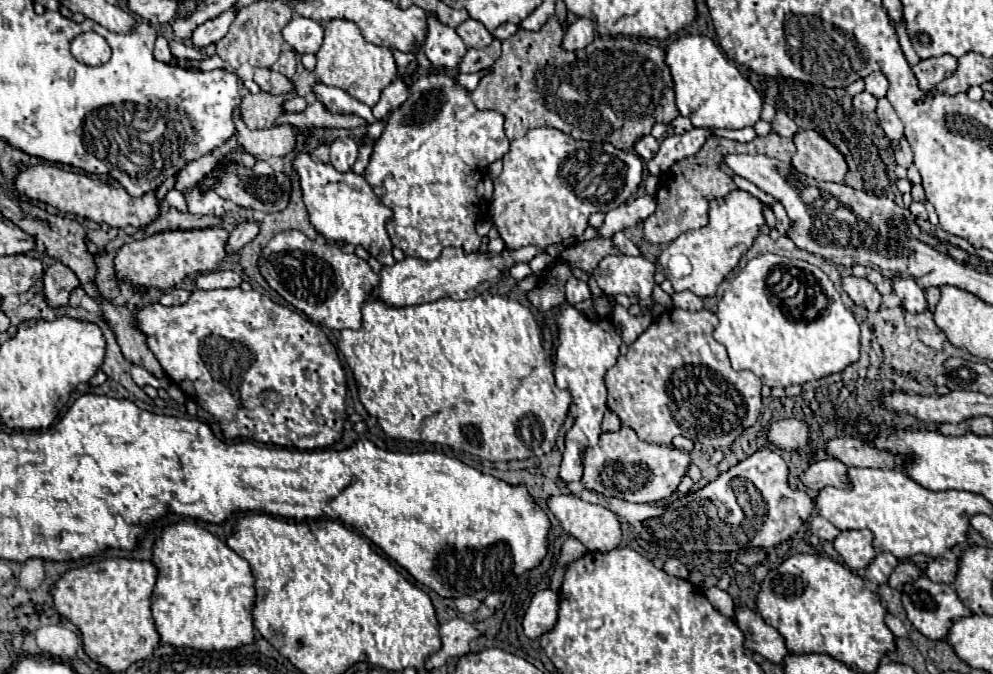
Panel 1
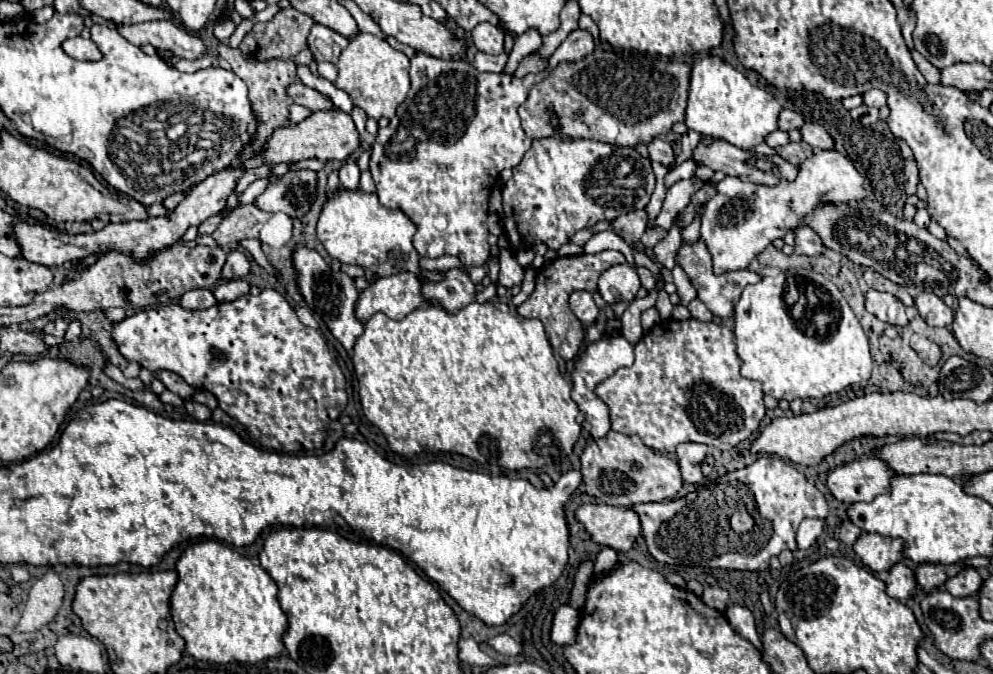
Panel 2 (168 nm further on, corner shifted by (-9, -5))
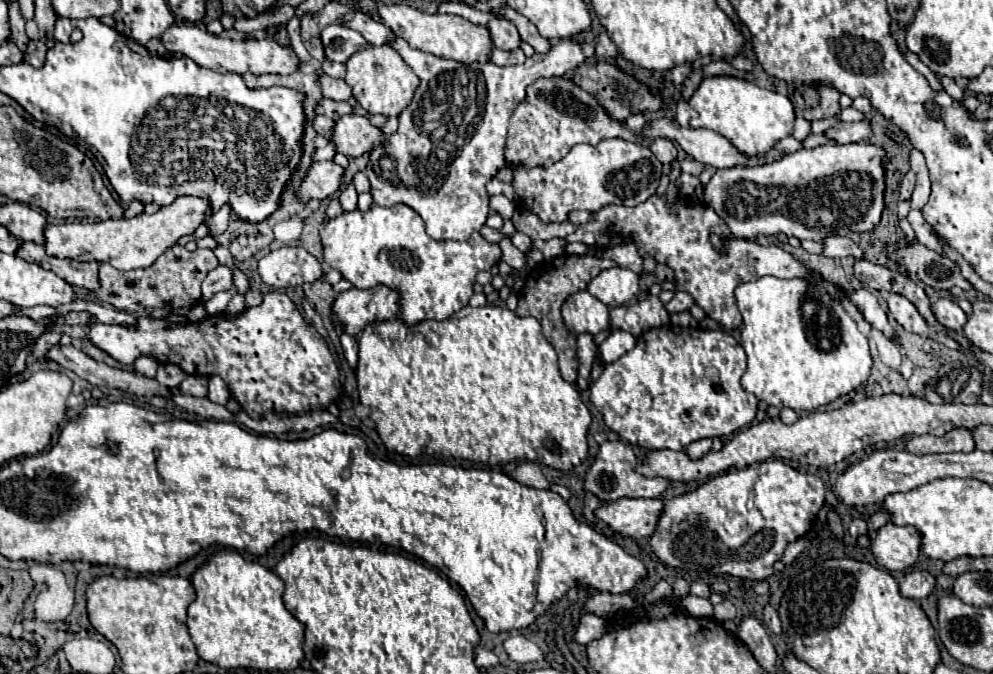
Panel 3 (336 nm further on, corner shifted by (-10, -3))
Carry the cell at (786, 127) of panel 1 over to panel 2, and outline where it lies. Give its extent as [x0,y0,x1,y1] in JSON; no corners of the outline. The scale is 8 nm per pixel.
[801,123,833,149]

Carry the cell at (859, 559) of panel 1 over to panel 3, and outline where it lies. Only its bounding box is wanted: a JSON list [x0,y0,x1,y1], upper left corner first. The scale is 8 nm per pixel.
[872,523,920,571]

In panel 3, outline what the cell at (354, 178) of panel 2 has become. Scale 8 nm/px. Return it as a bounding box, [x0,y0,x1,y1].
[340,185,358,211]

